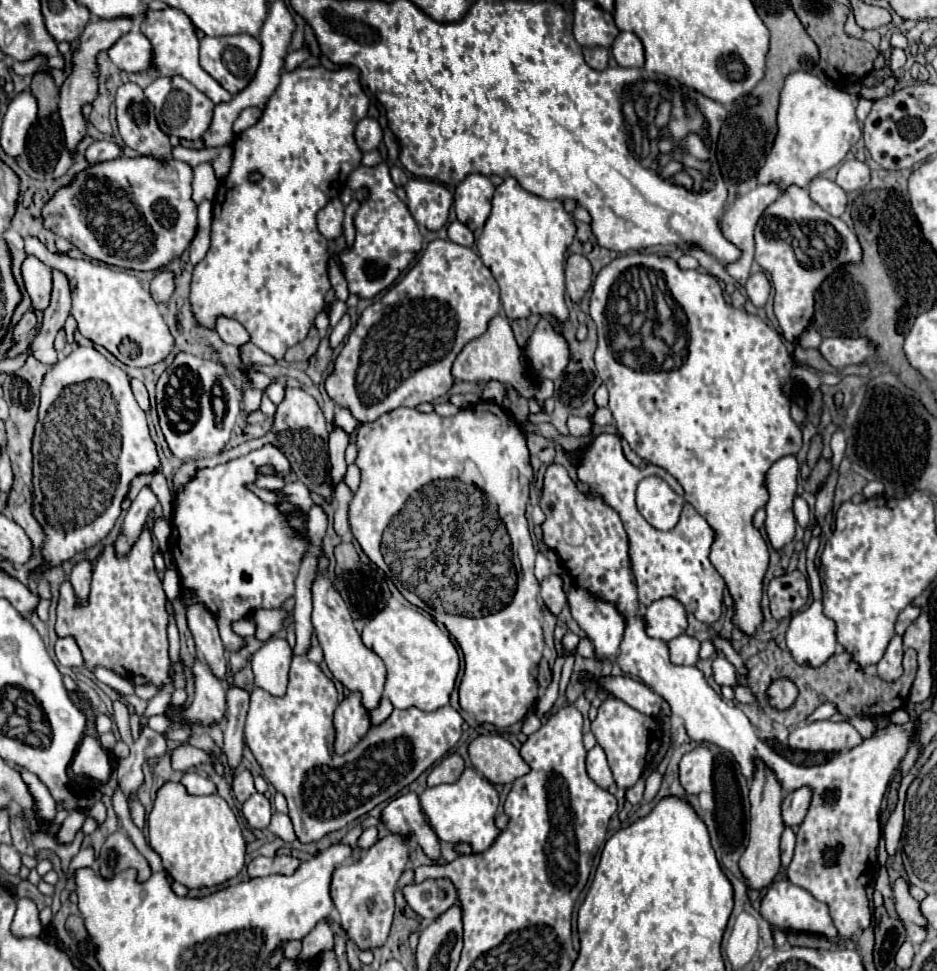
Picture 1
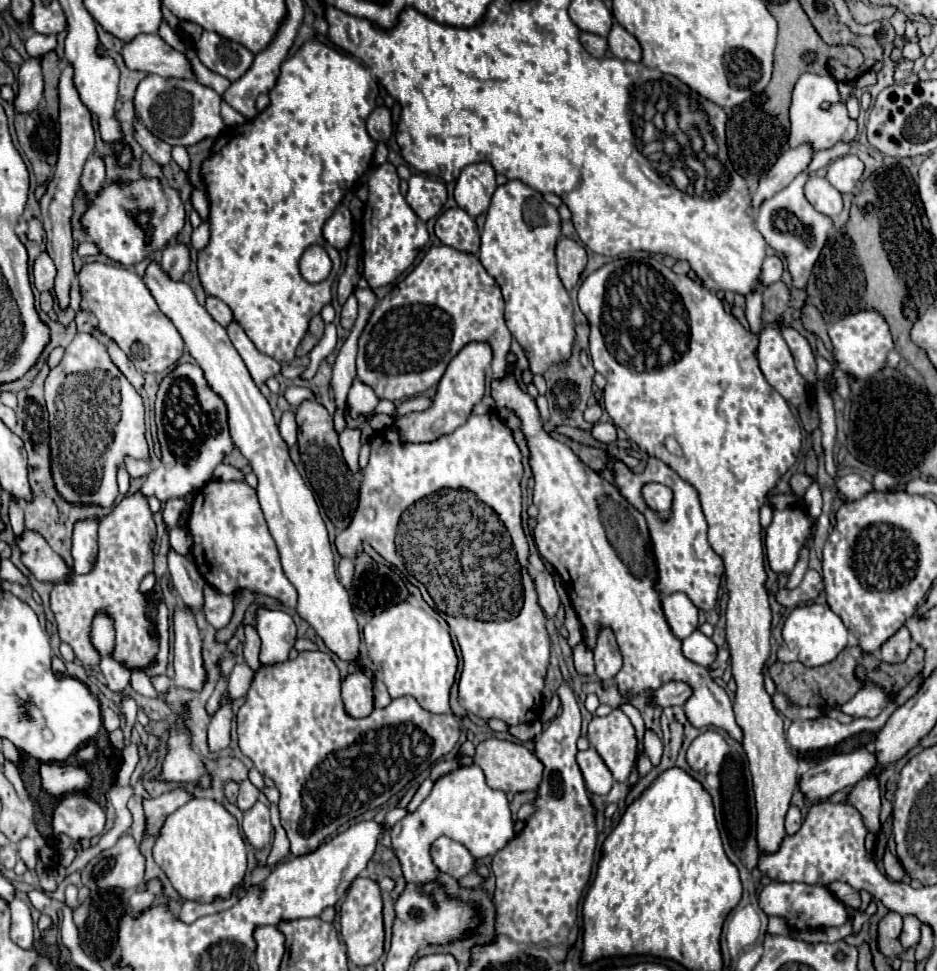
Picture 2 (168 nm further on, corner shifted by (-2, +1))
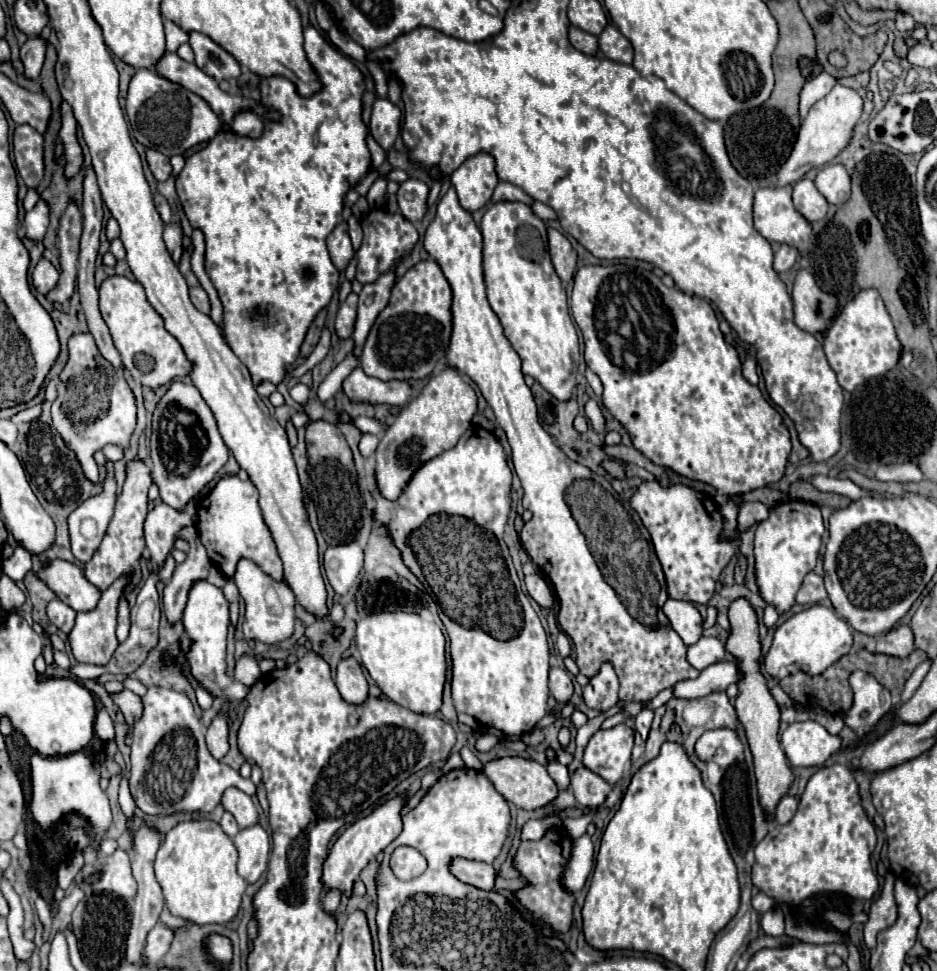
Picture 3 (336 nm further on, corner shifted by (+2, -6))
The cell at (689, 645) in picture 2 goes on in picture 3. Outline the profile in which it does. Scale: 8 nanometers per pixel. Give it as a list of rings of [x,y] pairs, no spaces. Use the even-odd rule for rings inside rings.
[[[702,636],[696,644],[688,646],[686,658],[688,658],[688,662],[690,662],[696,670],[704,670],[706,666],[710,666],[710,664],[714,664],[714,662],[724,660],[724,654],[726,654],[726,650],[724,650],[724,644],[722,644],[722,642],[718,642],[716,638],[706,638],[706,636]]]

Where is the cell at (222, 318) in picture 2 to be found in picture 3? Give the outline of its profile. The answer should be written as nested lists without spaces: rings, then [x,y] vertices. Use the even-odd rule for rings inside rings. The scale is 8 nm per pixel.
[[[190,288],[190,298],[194,302],[194,306],[204,312],[210,314],[210,302],[208,302],[208,294],[204,292],[204,288]]]

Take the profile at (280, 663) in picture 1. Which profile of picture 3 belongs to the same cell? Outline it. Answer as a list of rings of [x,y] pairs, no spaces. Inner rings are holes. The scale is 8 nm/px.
[[[240,560],[236,576],[232,578],[240,590],[240,596],[246,602],[244,614],[244,638],[260,640],[264,644],[280,644],[294,634],[294,594],[286,582],[276,582],[270,576],[264,576],[256,564],[250,560]]]

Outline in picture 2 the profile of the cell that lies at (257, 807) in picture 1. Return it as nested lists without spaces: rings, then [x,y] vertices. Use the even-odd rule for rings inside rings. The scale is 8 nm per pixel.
[[[256,803],[252,809],[248,809],[244,813],[244,821],[242,821],[242,831],[244,837],[248,839],[248,843],[260,851],[266,845],[272,843],[272,825],[270,825],[270,813],[268,807],[264,803]]]

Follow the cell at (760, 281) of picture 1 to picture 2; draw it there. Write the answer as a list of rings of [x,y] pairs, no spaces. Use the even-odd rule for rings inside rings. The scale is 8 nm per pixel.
[[[770,255],[766,257],[764,265],[762,265],[762,283],[768,287],[772,283],[776,283],[782,277],[784,271],[784,261],[778,255]]]

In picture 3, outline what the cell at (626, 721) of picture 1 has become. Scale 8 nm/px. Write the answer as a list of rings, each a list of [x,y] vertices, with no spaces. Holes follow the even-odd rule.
[[[624,724],[598,730],[584,748],[584,766],[614,786],[622,778],[624,766],[630,762],[632,746],[634,730]]]

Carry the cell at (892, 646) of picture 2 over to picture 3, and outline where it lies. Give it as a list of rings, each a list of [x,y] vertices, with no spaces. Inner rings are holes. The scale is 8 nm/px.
[[[896,626],[890,634],[876,640],[876,652],[896,658],[906,658],[914,650],[914,636],[910,626]]]

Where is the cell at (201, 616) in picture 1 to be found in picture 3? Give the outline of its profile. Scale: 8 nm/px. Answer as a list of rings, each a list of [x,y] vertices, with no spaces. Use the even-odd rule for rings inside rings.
[[[158,502],[146,516],[144,524],[144,538],[146,538],[146,548],[150,550],[152,562],[156,566],[164,566],[168,556],[172,554],[174,540],[182,528],[192,526],[194,518],[194,502],[186,504],[184,510],[176,510],[172,506],[166,506]]]

